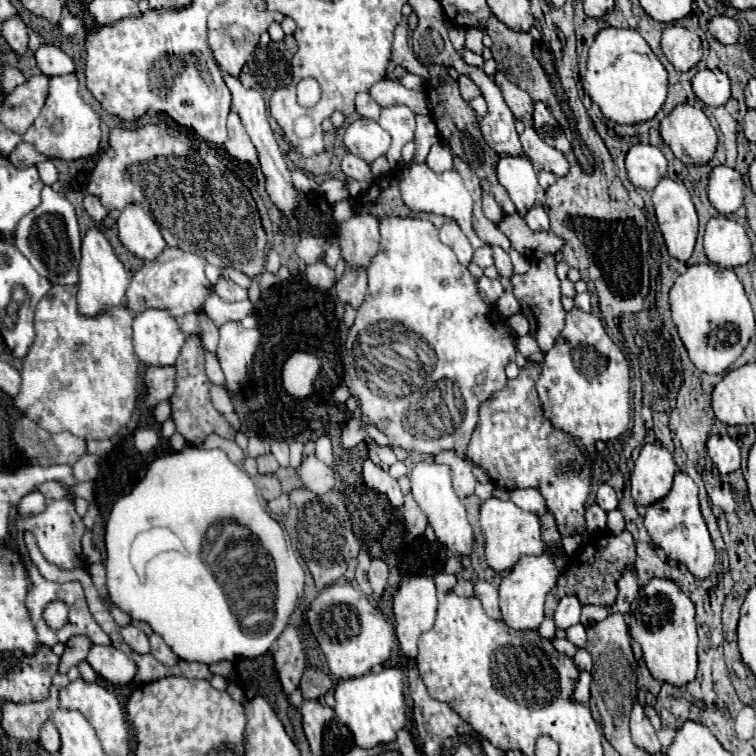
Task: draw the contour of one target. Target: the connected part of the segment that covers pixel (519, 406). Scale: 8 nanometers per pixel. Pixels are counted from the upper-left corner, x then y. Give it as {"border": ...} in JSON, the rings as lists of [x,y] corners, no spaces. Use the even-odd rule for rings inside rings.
{"border":[[[528,361],[528,365],[524,369],[520,369],[520,375],[516,379],[508,381],[502,391],[496,391],[494,395],[490,395],[488,401],[484,401],[480,405],[480,421],[472,433],[472,439],[468,445],[468,457],[472,459],[472,463],[476,463],[478,467],[482,467],[488,473],[488,477],[492,479],[492,483],[498,489],[506,489],[506,491],[512,491],[516,487],[538,489],[542,493],[542,497],[546,499],[548,511],[556,519],[560,535],[568,537],[568,535],[576,535],[576,533],[584,531],[584,527],[586,527],[584,505],[590,495],[592,459],[582,455],[582,451],[572,443],[572,439],[568,439],[568,435],[564,435],[562,431],[556,431],[544,419],[544,415],[540,411],[540,401],[538,401],[538,395],[534,389],[536,373],[540,373],[540,369],[542,369],[540,363]]]}

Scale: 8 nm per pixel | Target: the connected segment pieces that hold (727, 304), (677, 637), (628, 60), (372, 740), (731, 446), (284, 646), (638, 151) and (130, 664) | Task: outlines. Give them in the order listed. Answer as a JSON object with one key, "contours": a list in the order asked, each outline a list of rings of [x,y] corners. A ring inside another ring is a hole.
{"contours":[[[[710,263],[692,265],[670,289],[670,309],[690,361],[710,375],[724,373],[742,355],[754,333],[750,301],[732,269],[720,269]]],[[[652,579],[632,601],[632,637],[642,647],[642,657],[654,679],[670,685],[686,685],[696,677],[698,633],[694,603],[670,579]]],[[[606,27],[596,35],[588,51],[588,69],[586,69],[582,87],[590,95],[590,99],[600,107],[606,119],[612,119],[614,123],[620,123],[620,125],[636,125],[636,123],[650,121],[662,109],[668,93],[668,73],[638,31]]],[[[386,667],[380,673],[368,673],[356,679],[340,679],[334,697],[336,717],[352,731],[354,743],[364,749],[374,749],[380,743],[396,739],[398,729],[406,723],[406,699],[404,699],[404,673],[394,667]]],[[[712,435],[706,443],[708,455],[720,473],[740,469],[740,449],[728,435]]],[[[288,625],[284,633],[278,637],[276,649],[274,649],[274,665],[276,665],[284,691],[290,695],[298,687],[300,677],[306,667],[304,647],[302,647],[302,639],[296,627]]],[[[638,143],[628,151],[626,171],[634,187],[650,191],[662,177],[666,177],[666,157],[658,147]]],[[[92,645],[86,661],[92,665],[92,669],[102,679],[106,679],[114,685],[130,683],[138,671],[136,663],[126,653],[122,653],[120,649],[112,647],[112,645],[108,645],[108,647]]]]}

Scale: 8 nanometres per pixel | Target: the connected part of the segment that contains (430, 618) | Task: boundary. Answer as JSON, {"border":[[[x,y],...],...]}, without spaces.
{"border":[[[408,577],[400,583],[392,603],[400,647],[406,657],[416,657],[418,637],[434,625],[436,617],[436,587],[432,577]]]}

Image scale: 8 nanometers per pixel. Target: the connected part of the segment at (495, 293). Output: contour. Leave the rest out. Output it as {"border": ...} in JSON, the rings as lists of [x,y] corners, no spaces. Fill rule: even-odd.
{"border":[[[482,277],[482,279],[478,281],[478,289],[480,289],[482,299],[484,299],[486,303],[490,303],[490,305],[494,305],[494,303],[498,301],[498,297],[502,295],[502,291],[504,291],[498,279],[488,279],[488,277]]]}

